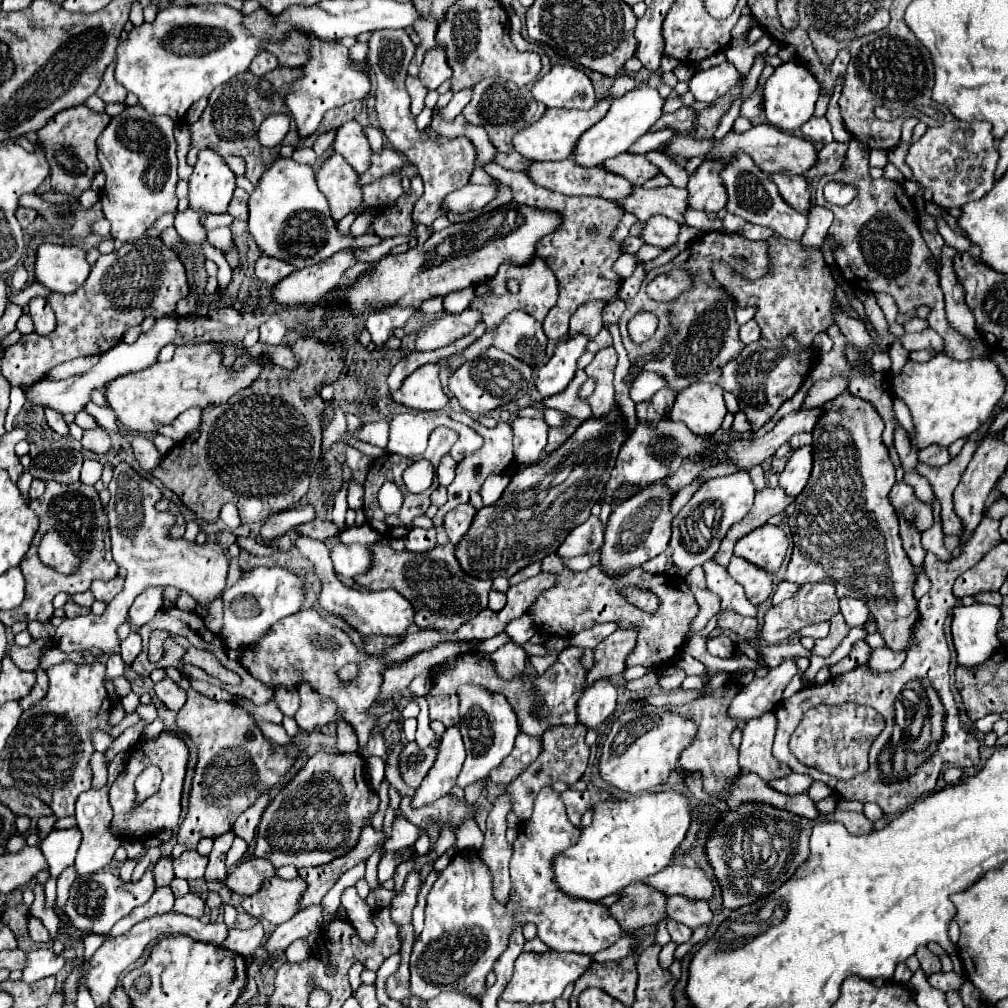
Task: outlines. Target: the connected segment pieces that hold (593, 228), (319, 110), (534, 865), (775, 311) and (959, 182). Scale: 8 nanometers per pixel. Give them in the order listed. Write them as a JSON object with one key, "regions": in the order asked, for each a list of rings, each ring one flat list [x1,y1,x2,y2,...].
{"regions":[[[551,194,549,206,563,214,563,224,553,234,545,236,537,244,537,256,547,262,559,282,559,300,549,310,547,318,543,320,543,330,549,340,559,342,567,336,569,318,583,302,611,298,619,292,619,274,615,274,613,264,615,258,623,254,623,244,613,240,613,232,623,218,623,206,605,198,587,198,587,196,563,196]],[[307,34,307,38,311,42,311,58,307,58,307,66,301,68,301,72,303,72,301,80,295,82,295,86,291,86,291,90,287,90,287,94,285,94,285,106,291,110,299,130,315,130,327,110,353,102,357,98,367,98,371,92,369,74,355,66,355,62,349,56,349,48,343,46,341,40,321,40,321,38,311,38,311,34]],[[549,786,543,788,535,798,533,816,519,826,513,842,511,898,505,904,493,896,493,878,483,858,471,850,457,852,427,896,425,928,411,952,411,992,421,1000,431,1000,445,990,483,996,485,978,493,962,507,950,511,930,529,922,537,926,537,938,555,952,593,956,615,944,623,930,607,914,607,906,583,902,583,898,567,898,555,886,551,862,555,862,555,854,577,842,579,832,571,826,559,792]],[[771,236,769,250,773,268,761,280,743,280,727,264,713,264,713,276,717,282,727,286,727,290,737,300,737,306,757,308,755,320,763,338,773,340,791,334,805,346,811,346,817,334,827,332,827,328,835,324,831,308,835,302,837,284,833,280,831,268,825,264,821,248,817,246,803,246,799,242,787,242,781,236]],[[951,120,941,126,929,128,917,142,909,146,907,152,907,166,913,170,913,176,917,182,931,190,933,202,941,208,961,208,967,202,981,200,995,184,995,166,997,166,999,154,995,148,995,138,991,134,991,124,989,122,961,122,961,120]]]}

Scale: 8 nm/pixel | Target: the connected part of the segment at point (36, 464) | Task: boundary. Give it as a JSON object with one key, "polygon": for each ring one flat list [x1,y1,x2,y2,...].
{"polygon":[[53,448,33,458,29,472,39,480,55,480,59,484,73,484,79,480,83,454,69,448]]}

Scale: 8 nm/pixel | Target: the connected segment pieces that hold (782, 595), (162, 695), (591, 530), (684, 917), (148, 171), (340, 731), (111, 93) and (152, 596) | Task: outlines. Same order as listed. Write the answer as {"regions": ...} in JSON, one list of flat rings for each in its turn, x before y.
{"regions":[[[781,582,779,586,777,586,777,592,773,594,773,604,779,604,779,602,783,602,785,598,789,598,795,590,797,590,799,586,795,586,795,584,791,584,791,582]],[[165,676,155,684,155,694,173,712,179,712,187,702,187,692,181,690,179,684,173,682,169,676]],[[589,516,583,524,579,524,569,532,569,536,557,548,557,554,561,558,595,554,601,550,603,538,605,538,605,524,597,516]],[[665,896,667,898,667,916,683,922,689,928,699,928,699,926,709,926,713,920,713,912,707,902,695,902,695,900,685,900,683,896]],[[141,106,127,108,121,116,115,116,111,124,103,130,103,134,97,138,99,148,99,162,103,166,103,172,107,174,107,184,101,190,101,202,103,202,103,214,111,222,111,238,119,242,129,242,135,238,141,238,153,222,167,214,177,212,177,156,175,156,175,138,173,138,173,120,167,116,151,116]],[[337,722,337,744,335,744,339,754,347,754,347,752,357,752,357,736,353,732,353,728,347,722]],[[113,64,113,66,107,66,107,70,105,70,103,78,101,78,101,86,99,86,99,90,97,90,95,94,97,94,105,104,123,104,127,92,125,92,125,88,123,88,121,84,115,82,115,78,113,78,113,68,115,68,115,64]],[[149,588,145,592,141,592,133,606,129,608,129,626,131,630,139,630,141,626,145,626,159,610,161,610,161,602,163,602,163,596,161,596,161,588]]]}

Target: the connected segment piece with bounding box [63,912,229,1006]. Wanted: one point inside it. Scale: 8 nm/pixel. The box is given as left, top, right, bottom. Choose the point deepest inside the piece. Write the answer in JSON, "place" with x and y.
{"place":[103,970]}

